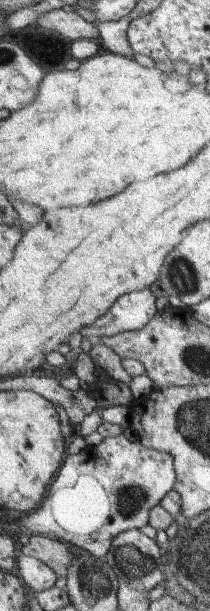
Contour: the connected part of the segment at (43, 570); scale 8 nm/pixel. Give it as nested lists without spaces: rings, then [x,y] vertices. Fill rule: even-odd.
[[[20,555],[17,558],[17,575],[24,582],[27,591],[34,595],[55,586],[57,575],[49,566],[35,557]]]

